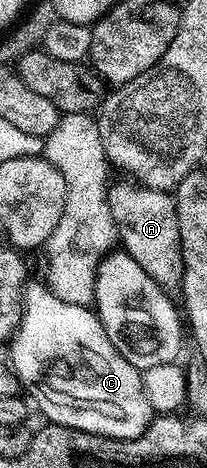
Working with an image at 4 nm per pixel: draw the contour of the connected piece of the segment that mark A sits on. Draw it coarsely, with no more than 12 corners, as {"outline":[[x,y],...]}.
{"outline":[[109,182],[119,246],[179,292],[178,209],[169,192]]}

